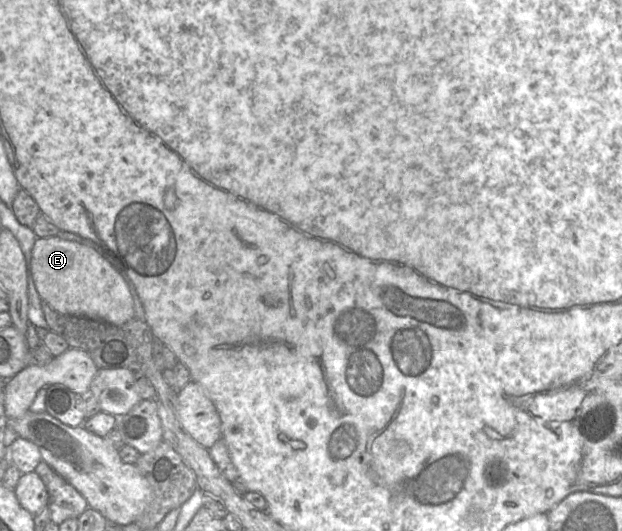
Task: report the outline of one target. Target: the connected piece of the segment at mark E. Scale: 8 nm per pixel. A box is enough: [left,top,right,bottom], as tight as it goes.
[30,237,135,325]

